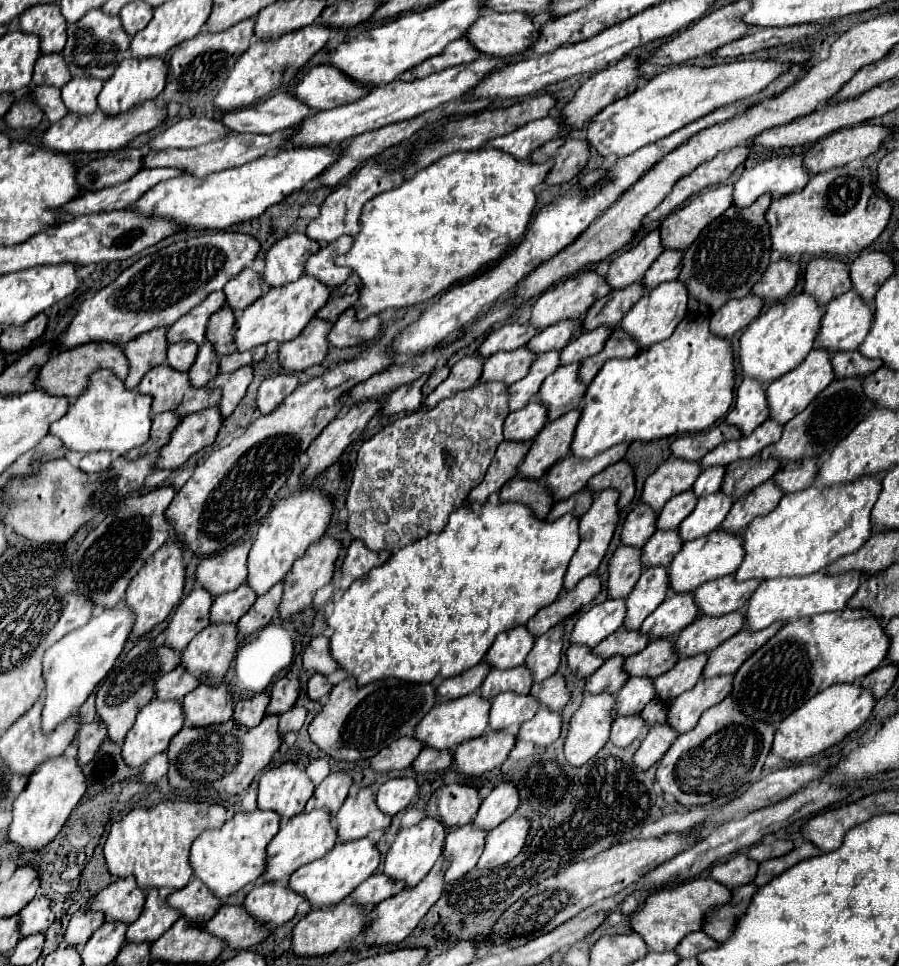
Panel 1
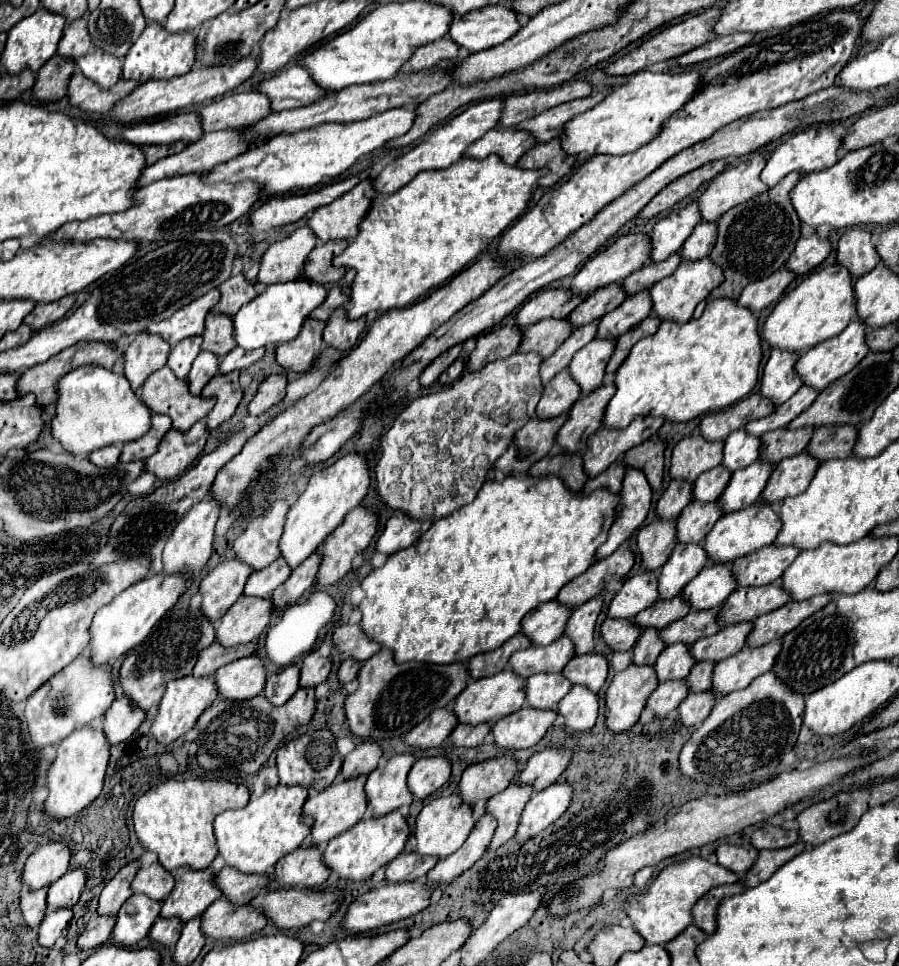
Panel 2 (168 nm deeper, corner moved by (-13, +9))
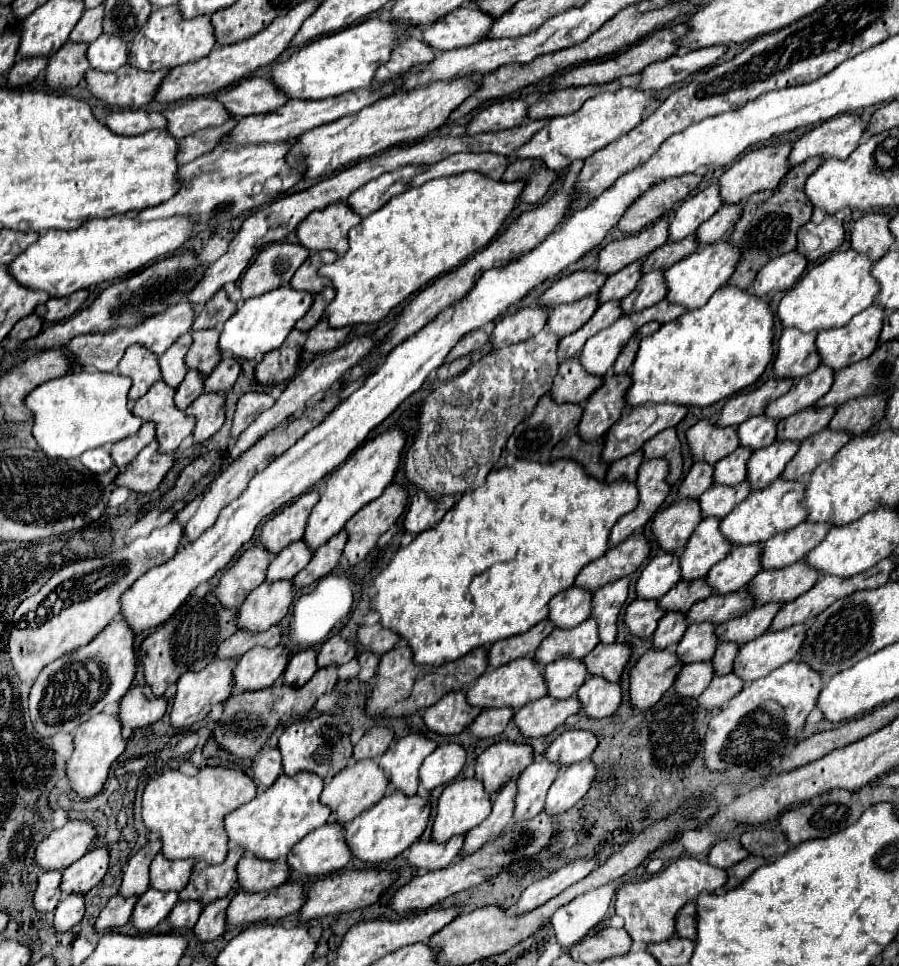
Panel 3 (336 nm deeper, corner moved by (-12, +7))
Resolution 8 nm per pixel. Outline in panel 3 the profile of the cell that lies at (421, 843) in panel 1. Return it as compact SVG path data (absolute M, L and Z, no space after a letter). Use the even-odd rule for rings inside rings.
M477 777L449 783L437 801L437 815L433 821L433 841L445 843L453 835L463 835L477 827L483 819L487 819L489 813L491 813L491 795L485 791L483 783Z

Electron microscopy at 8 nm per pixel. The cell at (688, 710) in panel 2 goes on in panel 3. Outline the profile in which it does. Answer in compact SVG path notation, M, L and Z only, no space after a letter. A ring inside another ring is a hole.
M735 673L715 677L711 685L699 695L699 705L713 709L713 707L723 707L731 697L735 697L743 689L743 679L739 679Z

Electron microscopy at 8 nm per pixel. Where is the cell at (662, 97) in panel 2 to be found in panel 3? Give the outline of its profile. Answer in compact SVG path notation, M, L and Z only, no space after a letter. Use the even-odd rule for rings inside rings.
M621 87L615 93L601 93L593 99L589 99L577 113L555 117L551 119L543 129L539 129L529 143L519 147L513 157L509 157L509 163L513 159L539 159L547 169L559 173L561 169L567 169L571 161L575 159L587 159L595 151L607 147L609 143L617 141L621 135L629 133L641 123L643 109L653 103L655 97L647 95L645 91L637 87Z

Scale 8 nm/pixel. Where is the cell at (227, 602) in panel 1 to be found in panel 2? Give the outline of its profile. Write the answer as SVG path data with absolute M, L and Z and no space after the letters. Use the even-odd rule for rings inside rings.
M280 557L274 563L270 563L266 569L262 571L254 571L246 585L244 585L244 597L260 597L260 599L268 599L272 595L272 591L282 585L290 575L290 567L286 565L286 561Z

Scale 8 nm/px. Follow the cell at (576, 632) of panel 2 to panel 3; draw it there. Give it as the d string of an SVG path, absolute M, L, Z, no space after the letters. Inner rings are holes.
M629 577L617 579L613 583L603 585L595 591L593 597L593 613L591 617L599 623L601 643L611 643L617 637L617 621L621 615L621 607L629 595Z

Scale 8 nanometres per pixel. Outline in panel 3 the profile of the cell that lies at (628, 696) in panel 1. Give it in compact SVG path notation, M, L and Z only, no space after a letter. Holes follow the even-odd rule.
M693 623L685 631L683 639L677 645L677 655L685 663L695 663L703 659L711 659L715 655L715 647L719 645L719 637L715 635L715 623Z

